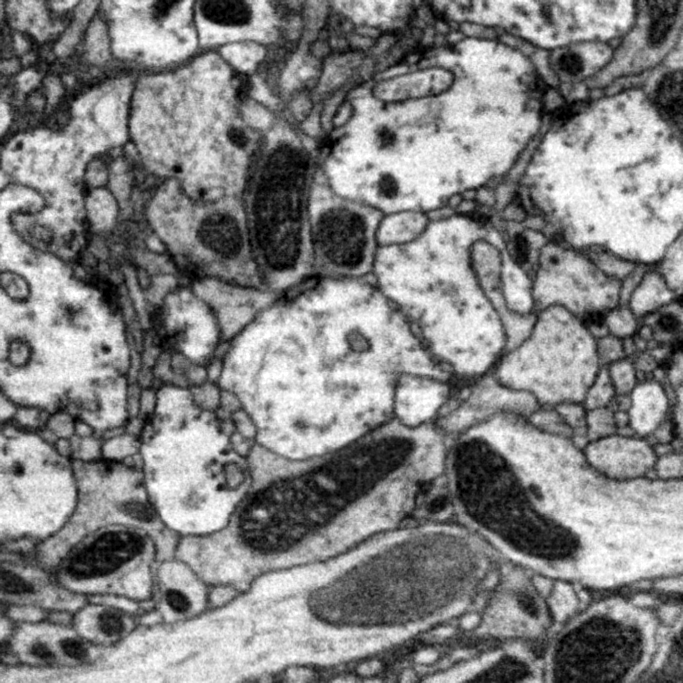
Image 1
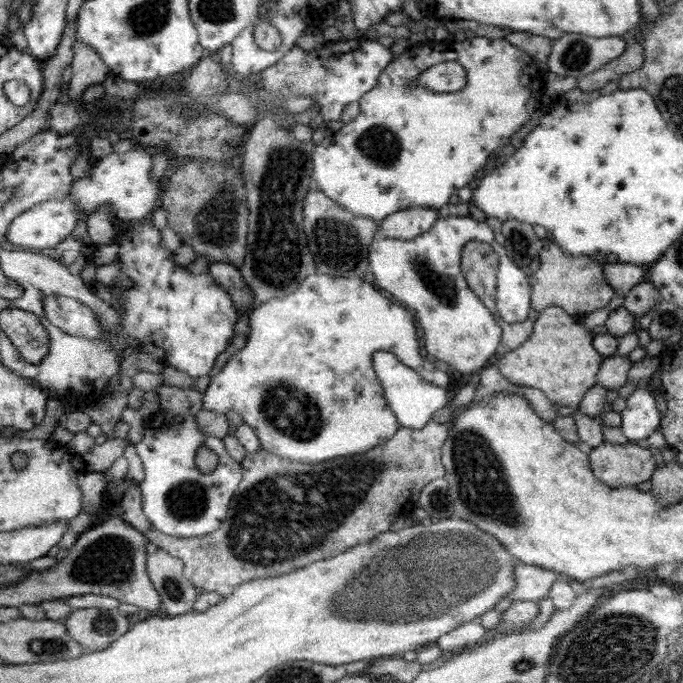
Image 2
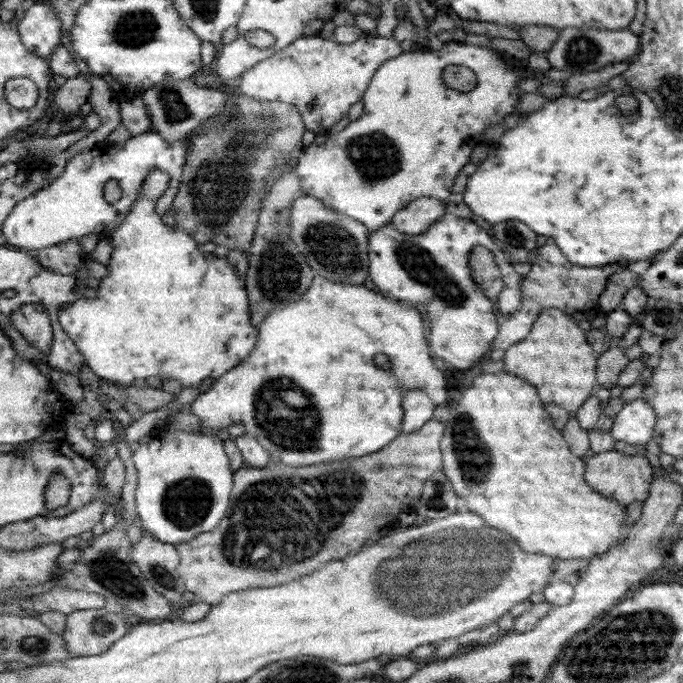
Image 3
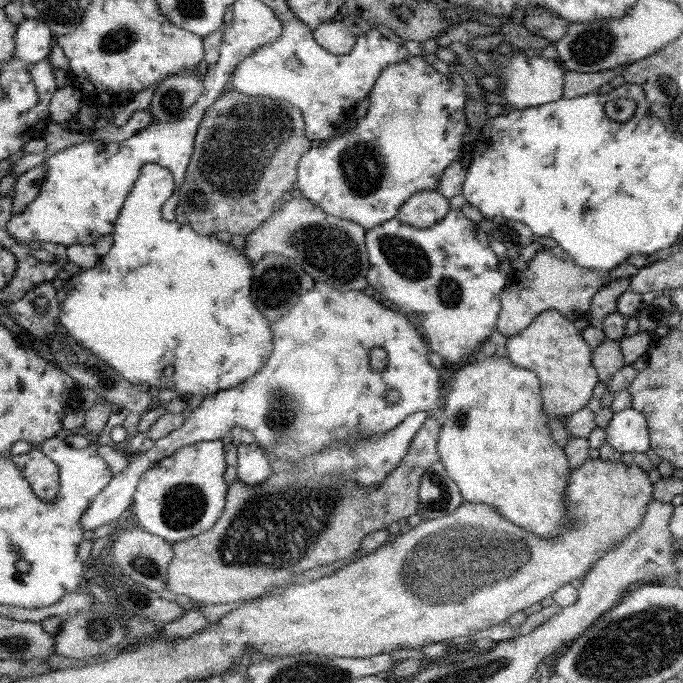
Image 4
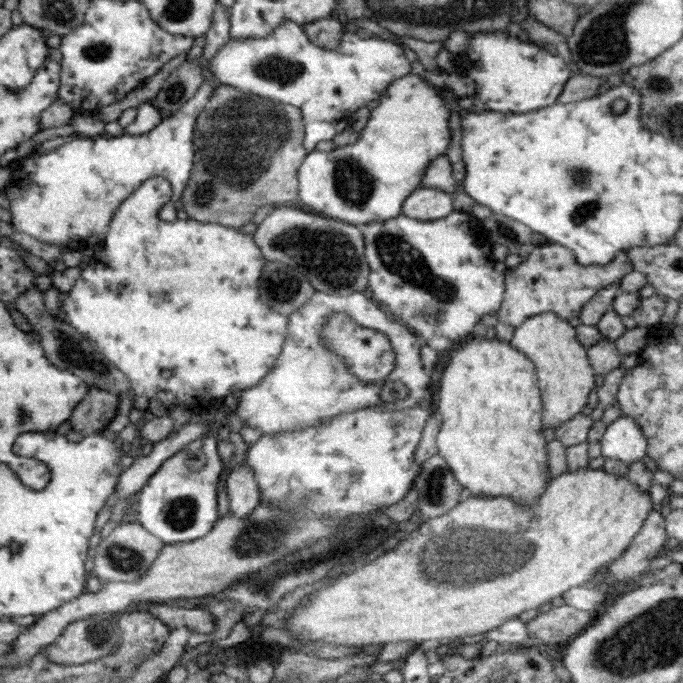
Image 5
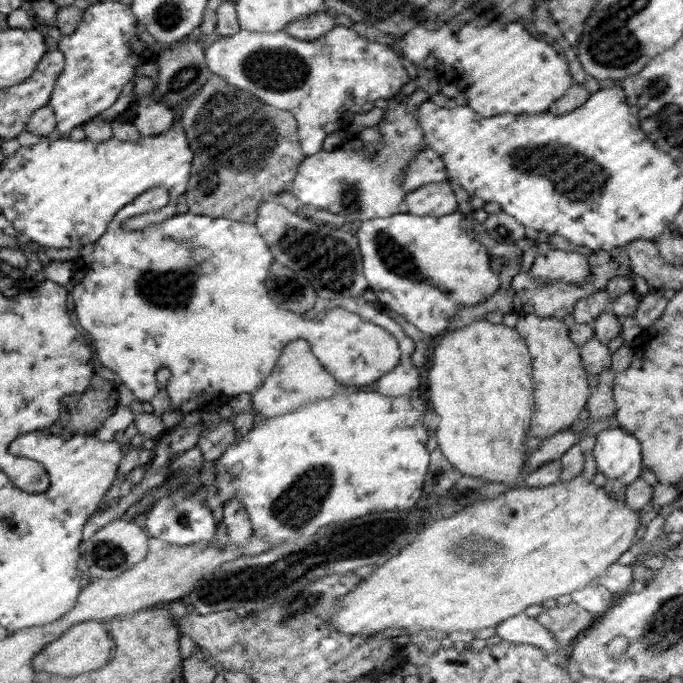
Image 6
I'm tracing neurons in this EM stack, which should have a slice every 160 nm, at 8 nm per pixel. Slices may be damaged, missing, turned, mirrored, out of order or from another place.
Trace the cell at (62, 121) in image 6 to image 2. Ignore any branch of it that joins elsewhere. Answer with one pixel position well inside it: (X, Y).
(142, 36)

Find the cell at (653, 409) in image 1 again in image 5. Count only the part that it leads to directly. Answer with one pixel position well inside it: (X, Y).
(623, 440)

